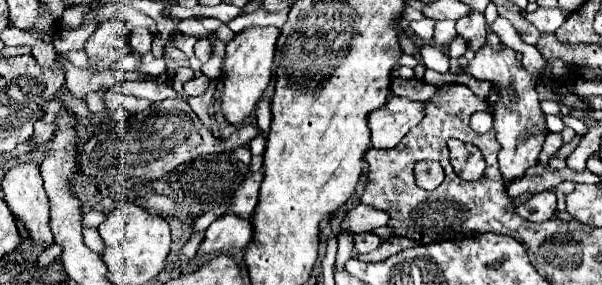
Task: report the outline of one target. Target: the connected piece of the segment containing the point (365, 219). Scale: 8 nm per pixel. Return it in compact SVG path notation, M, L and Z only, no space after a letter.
M357 204L341 222L341 230L353 230L353 232L369 232L375 228L387 226L387 214L375 212L375 208L367 208L365 204Z

